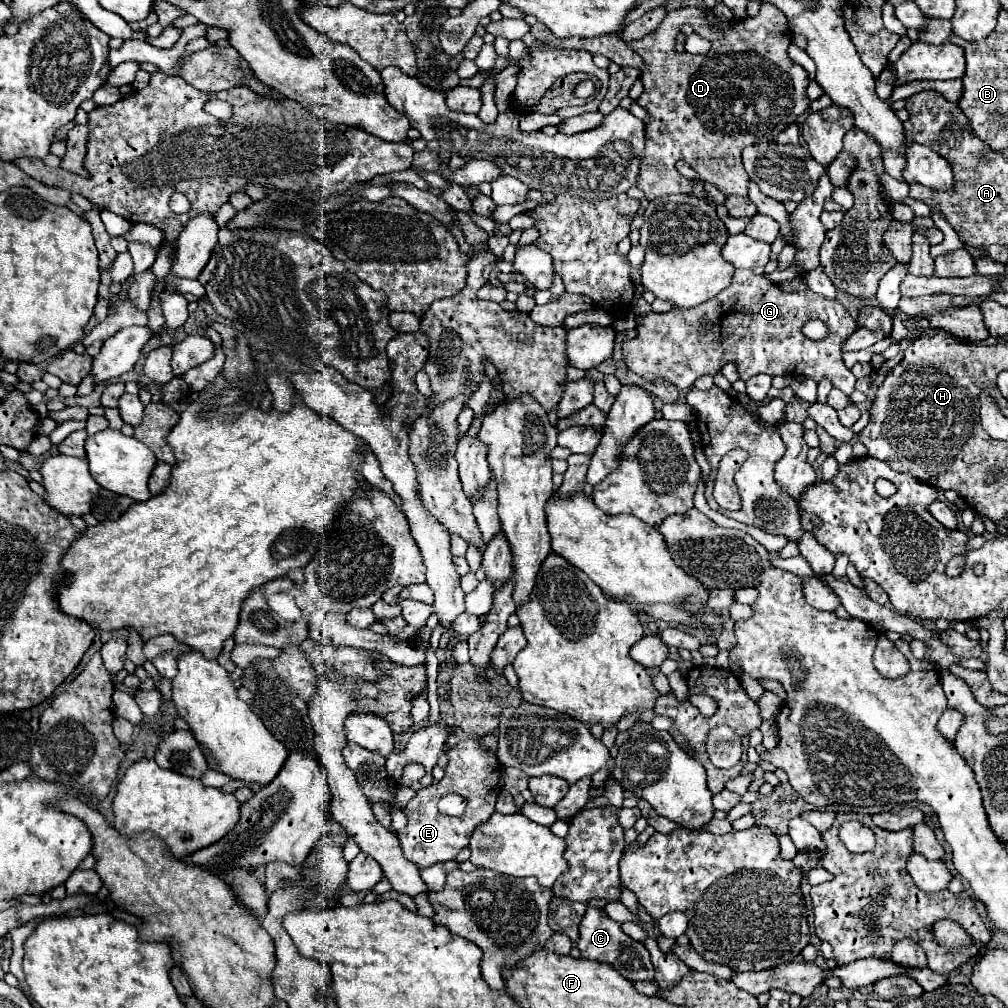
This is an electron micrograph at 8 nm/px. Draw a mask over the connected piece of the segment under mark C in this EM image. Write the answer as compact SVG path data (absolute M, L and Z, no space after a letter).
M588 906L586 914L584 914L582 922L580 922L580 938L578 938L576 946L578 946L580 954L582 954L582 958L596 960L596 962L602 962L602 964L614 964L612 968L616 968L630 982L652 980L654 978L654 966L650 962L650 954L648 954L646 946L642 942L634 942L630 936L626 936L622 932L620 924L614 922L612 918L608 918L604 914L604 910Z

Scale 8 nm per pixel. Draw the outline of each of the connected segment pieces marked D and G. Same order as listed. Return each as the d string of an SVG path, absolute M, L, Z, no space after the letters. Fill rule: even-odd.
M764 2L756 16L730 22L720 22L710 10L696 6L668 10L662 24L652 30L652 34L644 34L644 38L626 42L626 46L640 54L646 64L640 76L644 82L644 92L638 98L638 104L650 112L650 120L646 122L646 148L636 186L646 194L648 200L668 194L692 192L694 180L684 178L676 170L678 160L688 162L692 170L696 170L698 182L710 182L726 196L748 196L750 178L742 164L742 150L752 144L776 140L780 130L786 130L792 122L810 110L810 98L806 94L808 72L788 58L786 50L792 42L792 34L788 34L790 30L784 14L776 10L776 6ZM684 24L692 24L694 34L710 40L712 50L708 54L688 54L674 48L676 36Z
M736 270L728 290L724 290L714 300L708 300L706 304L694 306L692 310L672 308L664 314L656 314L656 312L644 314L644 316L638 318L636 330L638 330L638 336L634 340L624 342L624 346L622 346L624 364L632 372L636 372L636 374L640 374L648 380L666 380L672 386L676 386L680 392L690 390L694 380L698 380L702 376L720 374L720 370L728 362L736 364L742 380L748 380L756 374L806 376L806 378L812 378L816 382L826 378L826 380L832 382L832 386L836 386L844 394L854 392L856 378L844 366L842 350L840 350L840 342L856 330L856 322L850 316L850 312L838 300L828 300L826 296L816 294L812 290L788 294L788 292L780 290L780 286L774 284L772 280L768 280L764 274L756 276L748 270ZM814 318L828 324L828 338L824 338L820 342L812 342L802 334L804 322L814 320Z

